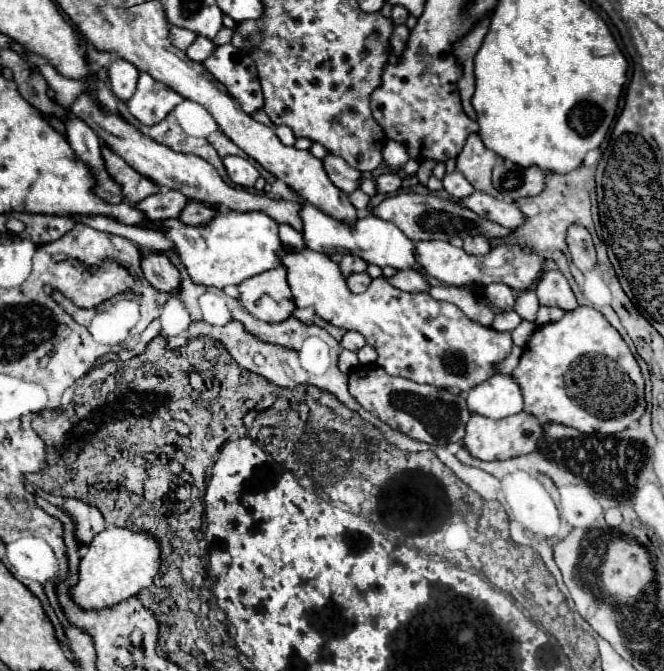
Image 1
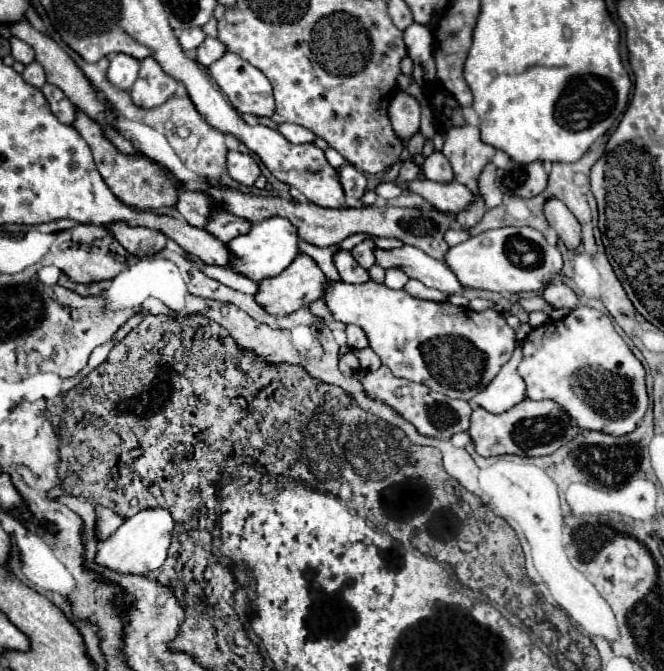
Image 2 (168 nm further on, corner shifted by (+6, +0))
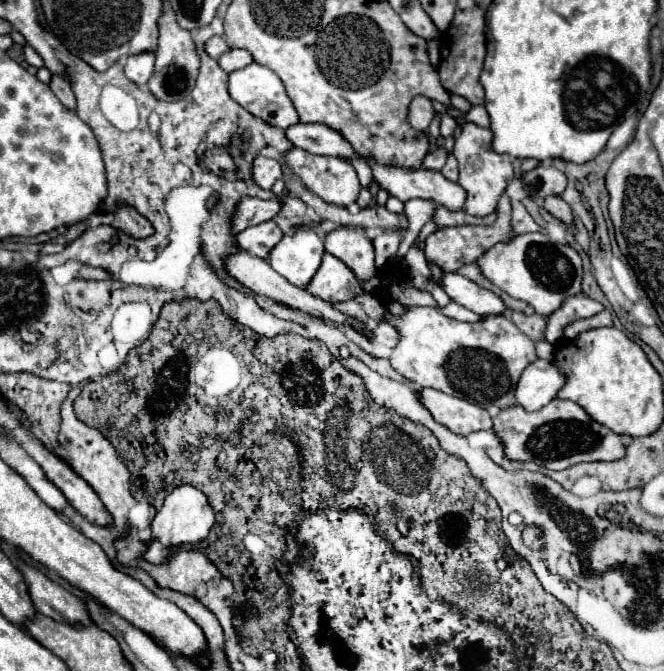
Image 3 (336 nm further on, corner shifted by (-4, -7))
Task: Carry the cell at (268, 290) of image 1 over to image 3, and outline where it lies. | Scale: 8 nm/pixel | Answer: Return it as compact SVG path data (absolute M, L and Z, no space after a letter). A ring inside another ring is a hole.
M328 253L322 255L322 263L316 275L304 289L326 303L348 301L362 293L362 285L352 275L352 271L344 263L340 263L340 259Z

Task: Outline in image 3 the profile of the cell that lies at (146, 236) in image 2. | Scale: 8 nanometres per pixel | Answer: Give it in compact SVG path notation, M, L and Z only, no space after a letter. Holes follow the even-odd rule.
M120 207L114 211L114 221L112 227L134 237L134 239L146 239L154 235L154 227L146 217L142 217L136 209L132 207Z

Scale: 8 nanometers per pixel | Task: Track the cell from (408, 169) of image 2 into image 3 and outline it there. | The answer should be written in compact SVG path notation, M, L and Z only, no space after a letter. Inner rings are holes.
M440 147L440 149L436 149L436 151L432 151L432 153L428 153L428 155L424 157L424 161L422 161L422 169L440 171L444 163L446 163L446 151Z

